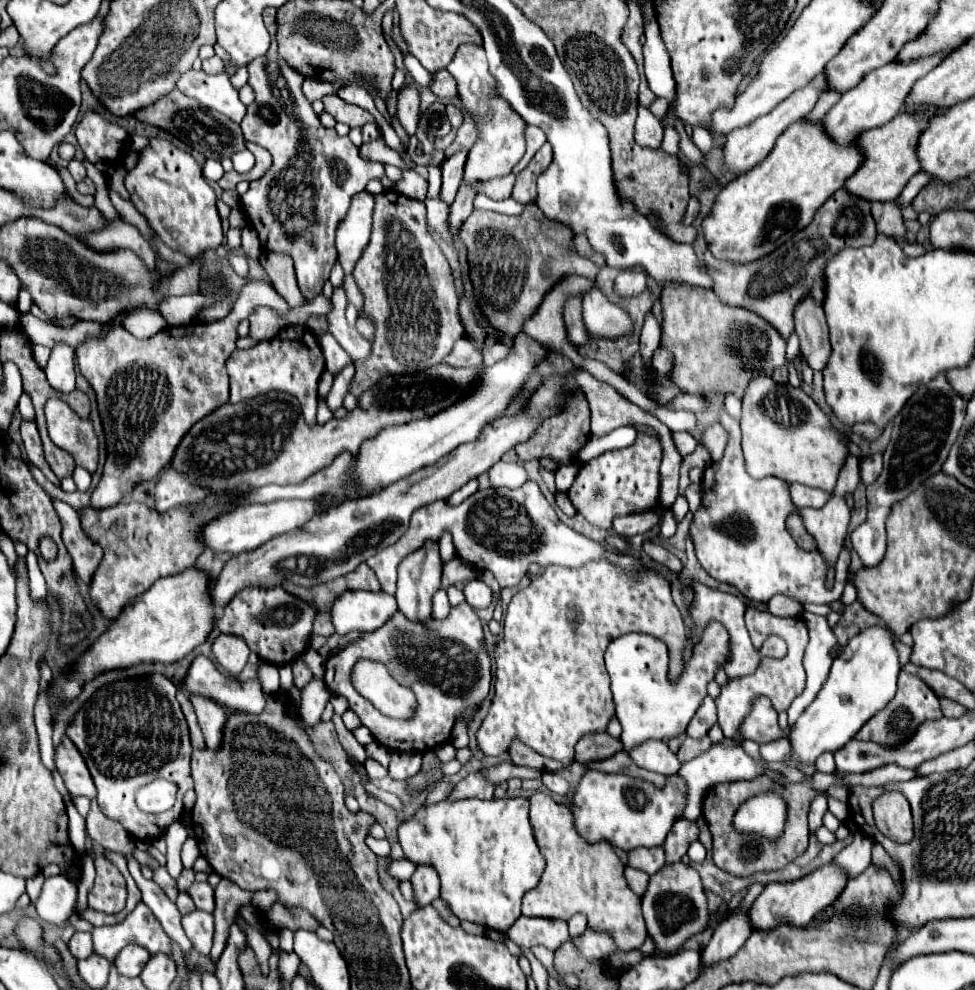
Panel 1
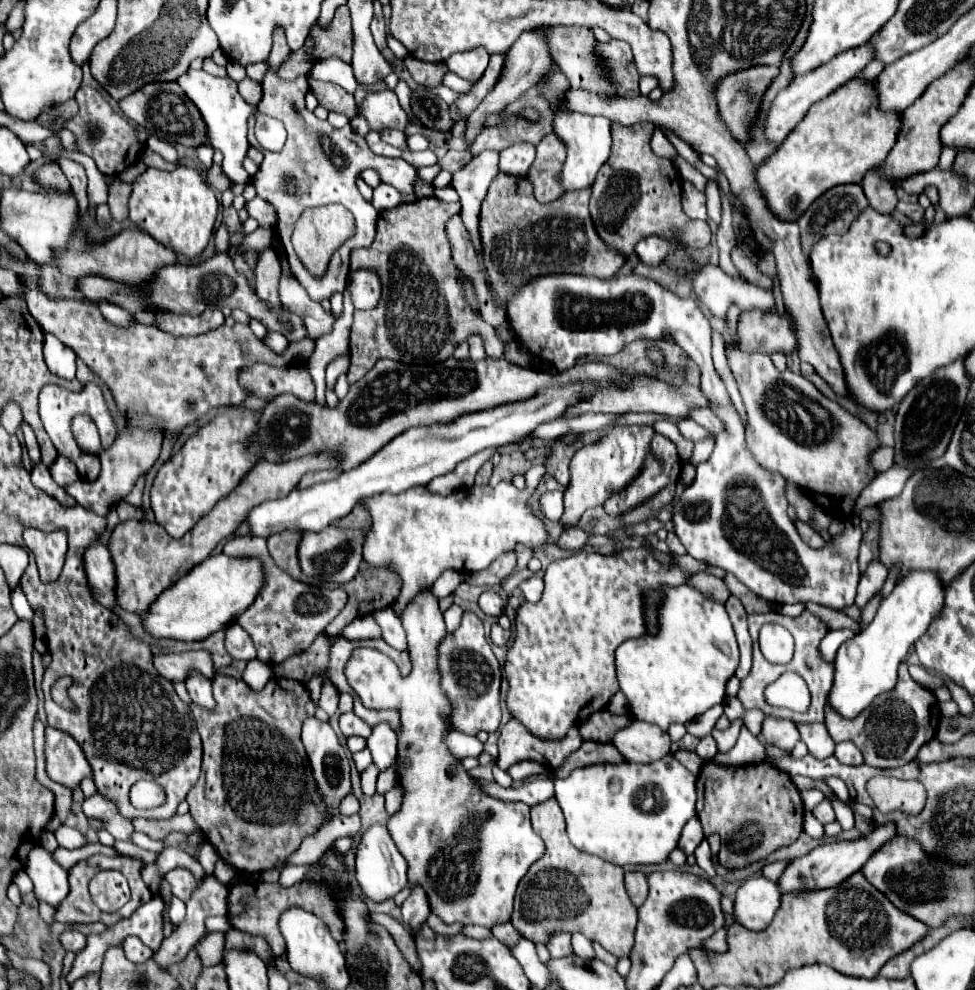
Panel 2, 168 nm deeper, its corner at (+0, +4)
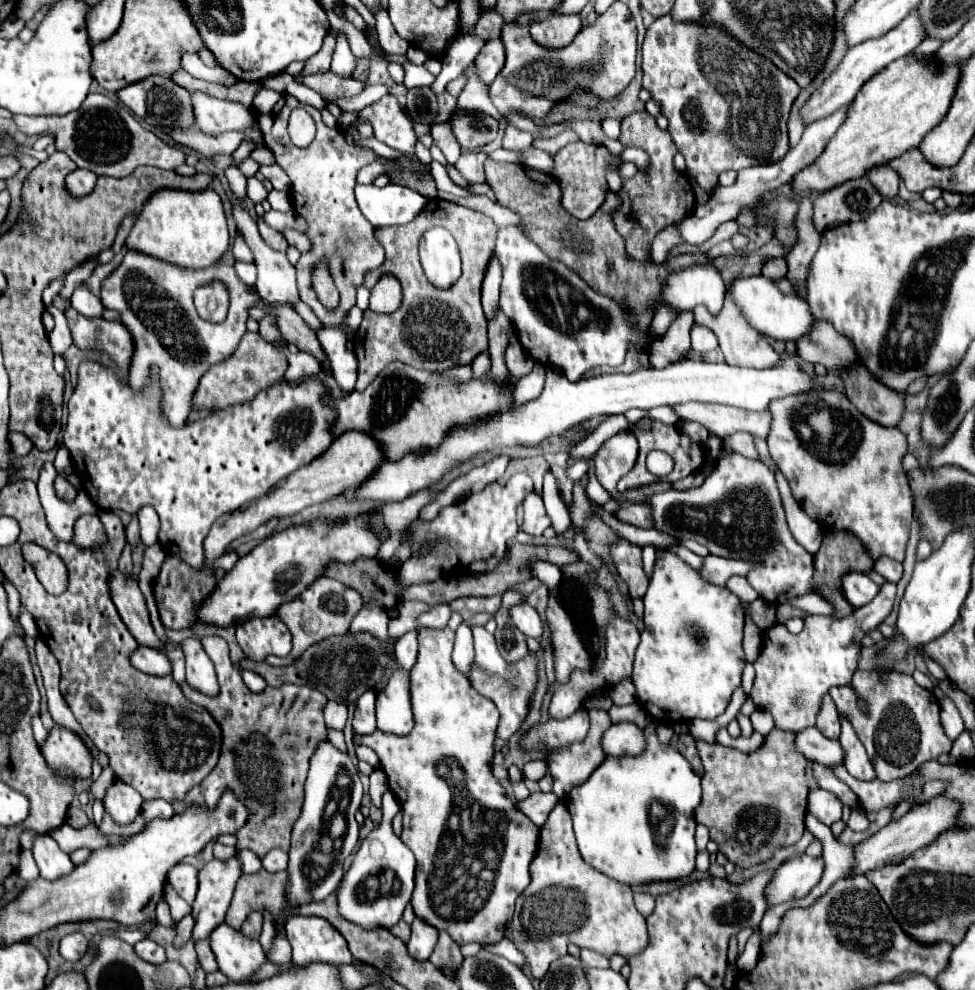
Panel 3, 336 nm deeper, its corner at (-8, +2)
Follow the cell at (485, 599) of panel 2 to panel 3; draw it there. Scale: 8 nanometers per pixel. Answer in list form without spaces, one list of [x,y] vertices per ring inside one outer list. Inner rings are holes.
[[[520,603],[520,605],[514,605],[508,609],[508,615],[512,619],[512,623],[524,633],[524,635],[530,635],[534,639],[538,639],[542,635],[542,621],[536,613],[534,607],[530,607],[528,603]]]

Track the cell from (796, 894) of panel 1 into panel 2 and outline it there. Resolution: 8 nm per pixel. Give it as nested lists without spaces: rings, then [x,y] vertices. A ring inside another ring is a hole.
[[[884,823],[874,827],[870,833],[854,839],[854,841],[832,841],[832,843],[824,843],[816,849],[812,849],[808,855],[794,859],[786,871],[782,873],[782,877],[778,879],[780,887],[784,893],[790,891],[802,891],[802,889],[828,889],[828,887],[836,887],[838,883],[842,883],[844,879],[848,879],[850,875],[854,875],[856,871],[860,871],[866,863],[866,859],[870,859],[870,855],[874,855],[874,851],[878,851],[878,847],[884,847],[890,839],[894,839],[896,835],[896,823]]]

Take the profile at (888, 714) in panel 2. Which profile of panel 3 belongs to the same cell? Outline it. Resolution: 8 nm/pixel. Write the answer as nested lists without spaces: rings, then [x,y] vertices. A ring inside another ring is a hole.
[[[856,671],[850,685],[834,687],[828,693],[836,711],[852,723],[858,739],[866,747],[876,777],[882,781],[906,777],[920,763],[938,759],[942,753],[950,753],[952,741],[942,731],[940,703],[936,695],[920,687],[910,675],[894,671],[886,677],[886,685],[874,685],[874,677],[870,677],[870,673]],[[860,701],[866,703],[866,711],[860,709]]]

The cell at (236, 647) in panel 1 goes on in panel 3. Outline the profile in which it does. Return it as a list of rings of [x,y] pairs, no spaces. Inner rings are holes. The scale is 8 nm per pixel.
[[[278,617],[248,619],[236,625],[236,639],[246,659],[262,663],[268,655],[284,657],[292,649],[290,631]]]

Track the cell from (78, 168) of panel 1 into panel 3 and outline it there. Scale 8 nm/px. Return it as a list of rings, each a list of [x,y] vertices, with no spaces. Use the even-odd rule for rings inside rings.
[[[76,169],[66,179],[68,179],[66,187],[70,189],[70,193],[82,197],[82,195],[86,195],[86,193],[90,193],[94,189],[98,177],[96,177],[96,173],[92,173],[88,169]]]

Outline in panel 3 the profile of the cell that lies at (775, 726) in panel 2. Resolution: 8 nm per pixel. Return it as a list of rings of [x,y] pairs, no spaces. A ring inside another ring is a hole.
[[[804,727],[794,733],[796,749],[806,757],[822,765],[842,763],[842,747],[838,741],[830,741],[816,727]]]

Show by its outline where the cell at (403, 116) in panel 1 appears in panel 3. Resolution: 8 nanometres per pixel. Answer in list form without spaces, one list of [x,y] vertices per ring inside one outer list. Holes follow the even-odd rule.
[[[386,95],[380,101],[364,107],[358,111],[356,121],[348,127],[356,131],[356,127],[368,121],[374,127],[374,135],[378,141],[386,143],[392,149],[398,149],[402,153],[414,155],[414,129],[410,117],[400,109],[398,99],[394,95]]]

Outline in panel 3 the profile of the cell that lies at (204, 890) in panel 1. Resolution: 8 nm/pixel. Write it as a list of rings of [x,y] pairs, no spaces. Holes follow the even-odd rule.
[[[178,863],[170,871],[168,879],[174,885],[174,889],[178,891],[178,895],[188,905],[192,905],[194,897],[196,897],[196,889],[198,889],[198,869],[194,865],[188,865],[188,863]]]

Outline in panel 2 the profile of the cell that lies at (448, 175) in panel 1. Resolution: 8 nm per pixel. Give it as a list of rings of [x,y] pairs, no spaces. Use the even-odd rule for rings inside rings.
[[[540,27],[540,29],[534,29],[534,31],[526,31],[522,33],[516,43],[510,47],[510,51],[506,53],[506,67],[502,71],[502,77],[500,81],[496,83],[496,87],[488,93],[488,97],[476,107],[476,111],[470,113],[470,117],[466,119],[466,125],[468,125],[468,131],[466,131],[466,139],[468,141],[474,141],[482,129],[484,129],[484,121],[490,113],[496,113],[496,111],[504,111],[510,103],[514,103],[518,97],[522,97],[528,89],[534,87],[534,83],[538,83],[538,79],[542,79],[542,71],[546,71],[546,67],[550,67],[552,63],[552,55],[550,55],[550,49],[546,47],[546,29]]]

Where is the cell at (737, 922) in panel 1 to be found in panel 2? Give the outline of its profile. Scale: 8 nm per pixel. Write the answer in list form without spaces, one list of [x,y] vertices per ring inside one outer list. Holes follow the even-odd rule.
[[[750,877],[736,893],[736,923],[750,927],[750,931],[762,931],[768,927],[770,919],[780,907],[782,889],[776,881],[760,877]]]

